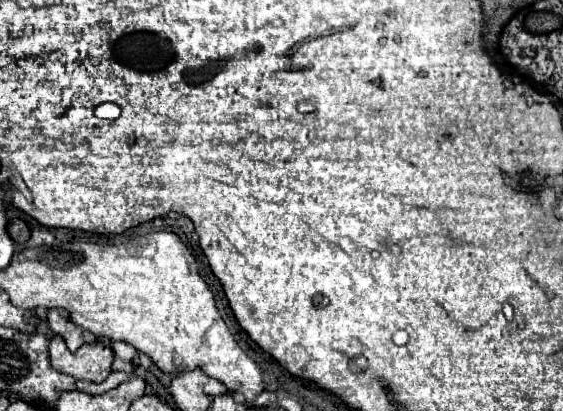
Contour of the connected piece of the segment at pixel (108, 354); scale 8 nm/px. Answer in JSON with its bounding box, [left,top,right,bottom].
[49,336,113,382]

